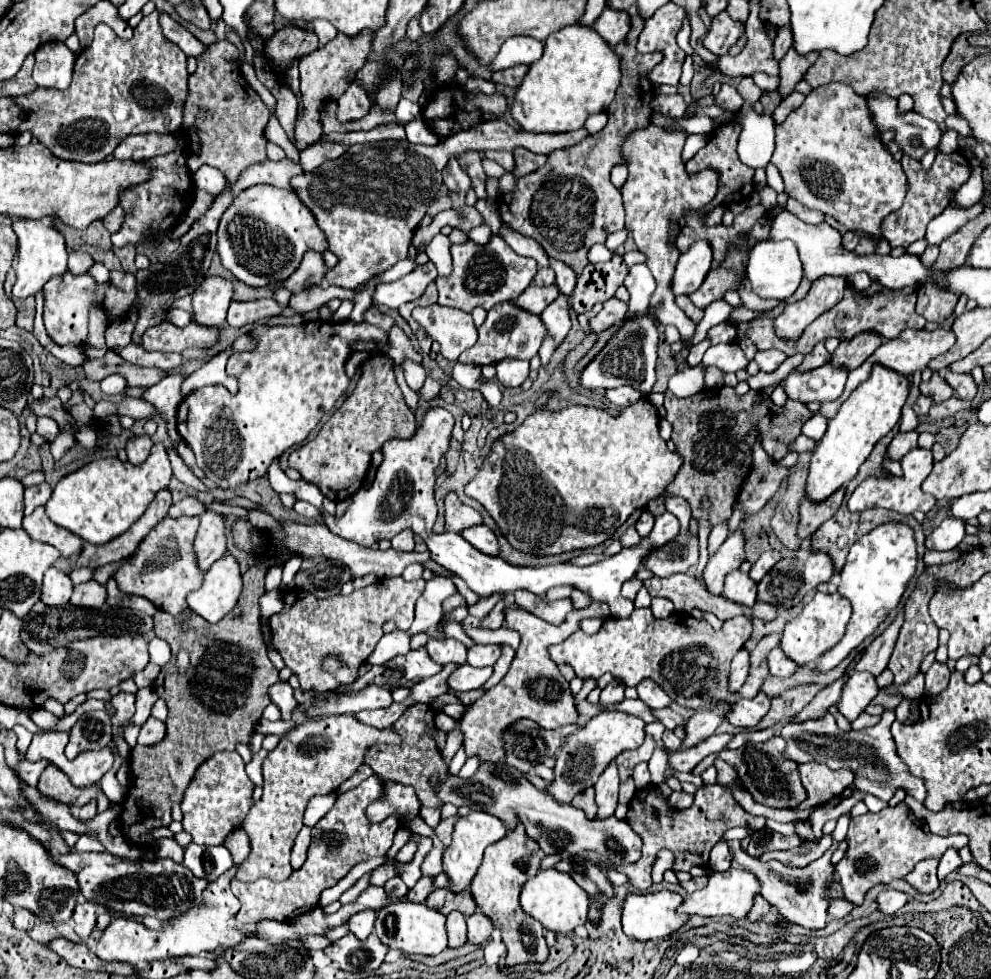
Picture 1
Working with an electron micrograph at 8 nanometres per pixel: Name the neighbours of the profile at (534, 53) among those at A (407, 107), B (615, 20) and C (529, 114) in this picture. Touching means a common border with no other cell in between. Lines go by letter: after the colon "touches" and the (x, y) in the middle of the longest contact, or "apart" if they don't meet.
A: apart
B: apart
C: touches (541, 55)

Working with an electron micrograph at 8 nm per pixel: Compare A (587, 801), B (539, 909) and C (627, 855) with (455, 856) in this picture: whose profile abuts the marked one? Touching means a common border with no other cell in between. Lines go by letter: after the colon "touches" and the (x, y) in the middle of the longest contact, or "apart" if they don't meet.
A: apart
B: apart
C: touches (492, 814)

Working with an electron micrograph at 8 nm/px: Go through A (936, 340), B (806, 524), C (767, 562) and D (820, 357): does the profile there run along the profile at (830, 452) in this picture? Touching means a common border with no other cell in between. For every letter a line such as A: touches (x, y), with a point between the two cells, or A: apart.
A: touches (866, 378)
B: touches (825, 498)
C: apart
D: apart

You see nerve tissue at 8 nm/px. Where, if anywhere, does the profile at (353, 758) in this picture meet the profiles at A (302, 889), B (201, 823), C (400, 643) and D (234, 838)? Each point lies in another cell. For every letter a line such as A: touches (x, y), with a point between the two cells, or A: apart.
A: touches (264, 877)
B: touches (246, 814)
C: apart
D: touches (249, 842)

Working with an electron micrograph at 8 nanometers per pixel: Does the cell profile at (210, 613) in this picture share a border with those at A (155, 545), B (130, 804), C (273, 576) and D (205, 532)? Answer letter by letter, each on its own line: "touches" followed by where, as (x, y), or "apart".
A: touches (194, 590)
B: touches (224, 614)
C: apart
D: touches (217, 560)

